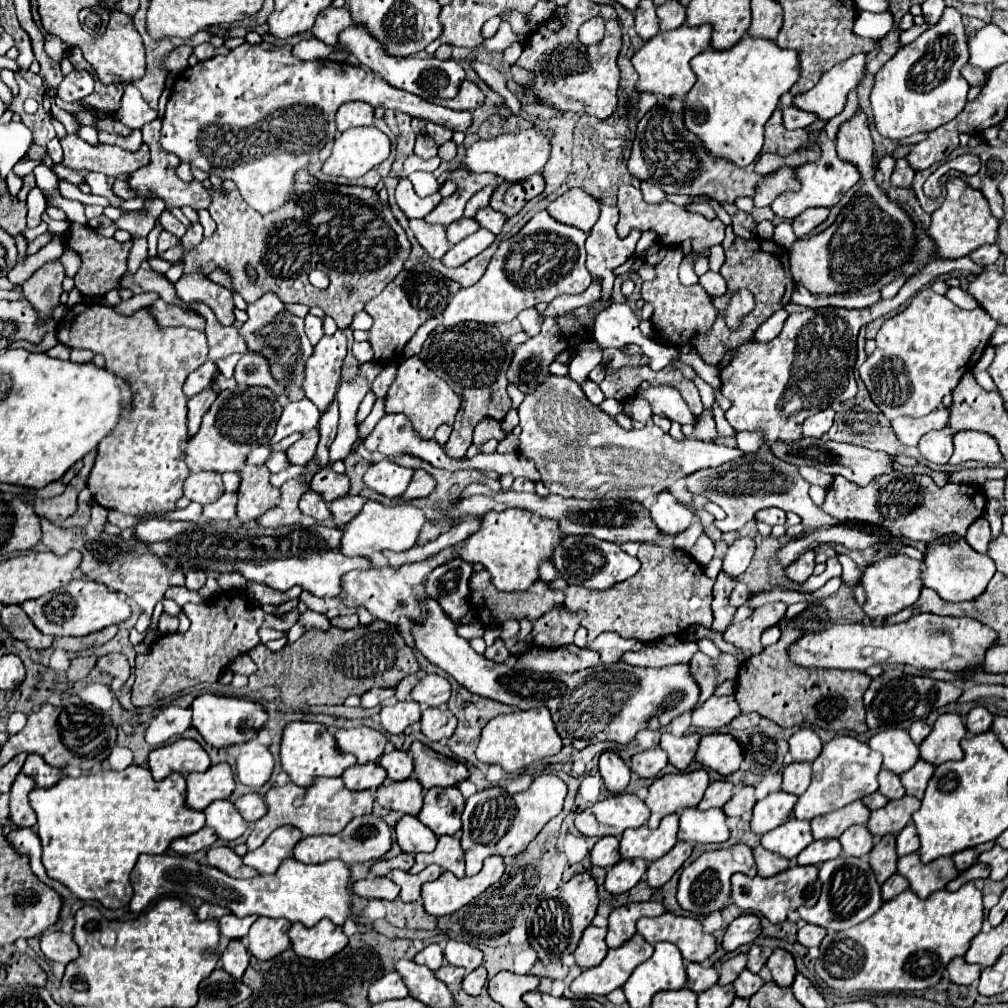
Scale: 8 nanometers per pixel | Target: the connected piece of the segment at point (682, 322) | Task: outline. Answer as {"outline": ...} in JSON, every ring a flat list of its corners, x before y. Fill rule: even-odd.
{"outline":[[671,248,665,258,655,266,657,278,653,282,643,282,641,298,645,302,651,302,655,306,651,322,657,330,657,336,667,346,681,346,689,342,699,330,709,330,709,326,715,322,717,310,711,304,711,296,699,286,683,286,677,278,677,268,683,260,683,252,679,248]]}

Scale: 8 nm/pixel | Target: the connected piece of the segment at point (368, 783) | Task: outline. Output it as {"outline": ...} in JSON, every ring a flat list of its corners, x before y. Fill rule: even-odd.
{"outline":[[369,762,365,766,351,766,343,774,343,782,349,790,377,790,379,786,383,786,385,778,385,768,381,768,377,762]]}

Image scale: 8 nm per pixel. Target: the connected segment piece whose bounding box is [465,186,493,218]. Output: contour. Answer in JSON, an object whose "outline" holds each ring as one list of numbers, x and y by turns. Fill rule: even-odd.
{"outline":[[485,186,483,190,475,192,475,194,469,198,469,202,467,202,465,216,467,216,467,218,473,218,473,216,477,214,477,210,489,206,489,198,491,198,491,194,493,194,493,188,491,188,491,186]]}

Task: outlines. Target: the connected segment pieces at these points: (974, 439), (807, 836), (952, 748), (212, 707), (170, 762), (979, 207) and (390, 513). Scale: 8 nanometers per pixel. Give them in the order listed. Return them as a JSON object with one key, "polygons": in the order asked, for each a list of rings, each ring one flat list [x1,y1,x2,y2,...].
{"polygons":[[[959,432,953,436,953,444,955,452,949,460,949,464,953,466,965,460,977,460,985,464,999,464,1003,460,995,438,985,432]],[[791,818,775,830,761,836,761,846,765,850,777,852,789,860,793,860,801,850,805,850,813,842,809,822]],[[941,714,931,730,931,734,919,746,921,760,939,766,941,762,961,760,963,750,959,742,963,740,967,728,957,714]],[[201,694,193,700,193,726,203,736,207,744,213,748,227,748,233,744,249,742,257,738,257,732,265,728,269,716,263,704,247,700,247,698,233,698,233,696,217,696,217,694]],[[187,738,159,746,149,754,149,770,155,780,163,780,173,772,179,772,183,776,191,772,205,772,209,766,209,754,201,748,199,742]],[[949,178,945,202,931,214,931,226,927,234,935,244,935,258,961,258,983,244,993,244,997,240,997,228,999,220,993,218,983,194,961,178]],[[365,502,361,512,349,524,343,526,341,554,369,558,373,552,381,552,381,550,393,550,393,552,409,550,411,546,415,546,423,522,425,522,423,512,411,504,383,506,379,502]]]}

